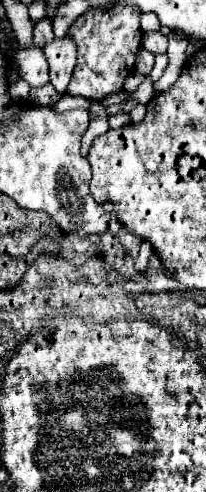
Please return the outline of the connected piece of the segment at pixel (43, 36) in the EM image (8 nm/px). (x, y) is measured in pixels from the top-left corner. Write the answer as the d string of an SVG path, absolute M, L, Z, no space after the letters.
M47 17L41 19L41 21L37 21L33 35L35 35L35 45L37 45L37 47L43 47L43 43L51 41L51 39L55 37L55 35L53 35L53 27L51 27L51 21L49 21Z

